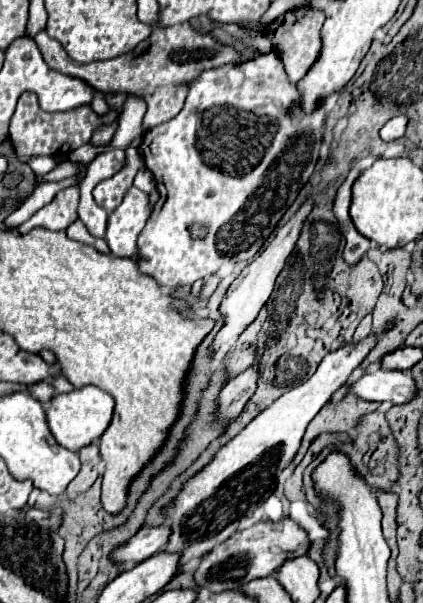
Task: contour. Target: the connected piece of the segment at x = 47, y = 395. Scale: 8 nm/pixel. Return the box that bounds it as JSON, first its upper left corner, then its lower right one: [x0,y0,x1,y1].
[30,382,56,404]

